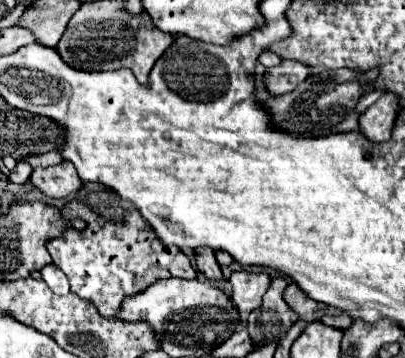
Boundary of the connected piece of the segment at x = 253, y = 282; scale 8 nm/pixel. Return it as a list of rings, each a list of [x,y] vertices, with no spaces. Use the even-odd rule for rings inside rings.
[[[237,270],[231,274],[229,278],[231,286],[233,286],[233,296],[231,300],[235,302],[237,310],[243,314],[253,312],[255,308],[261,306],[261,298],[269,288],[269,274],[255,274],[255,272],[245,272],[245,270]]]

